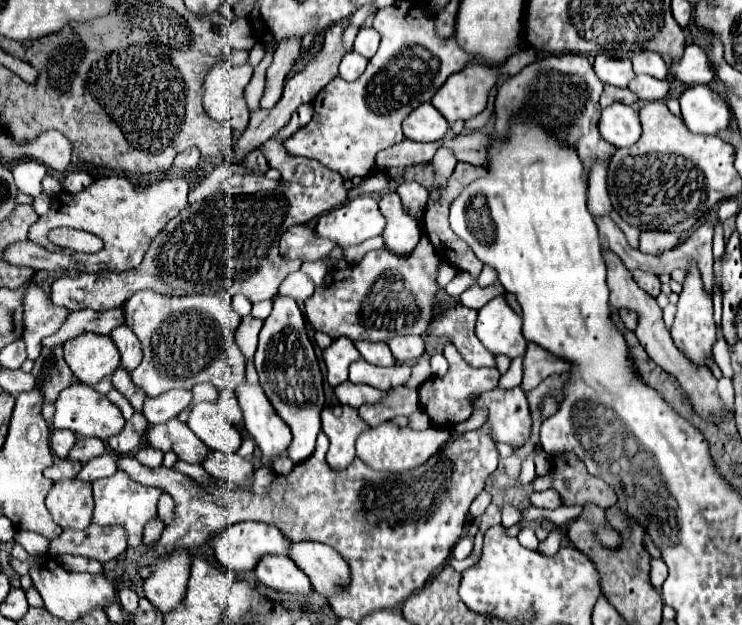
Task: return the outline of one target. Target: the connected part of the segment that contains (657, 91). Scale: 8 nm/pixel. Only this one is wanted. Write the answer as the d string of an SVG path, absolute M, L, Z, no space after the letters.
M637 75L631 83L629 89L643 101L659 101L667 97L669 83L663 79L653 79L651 75Z

